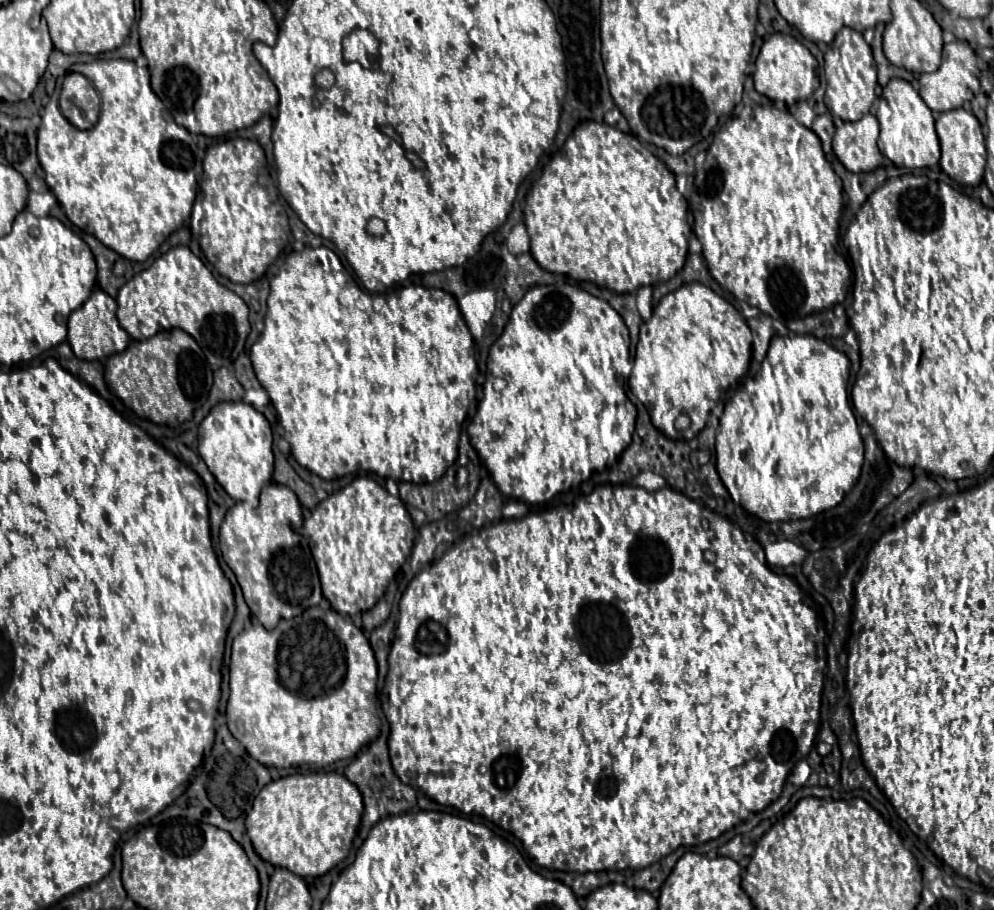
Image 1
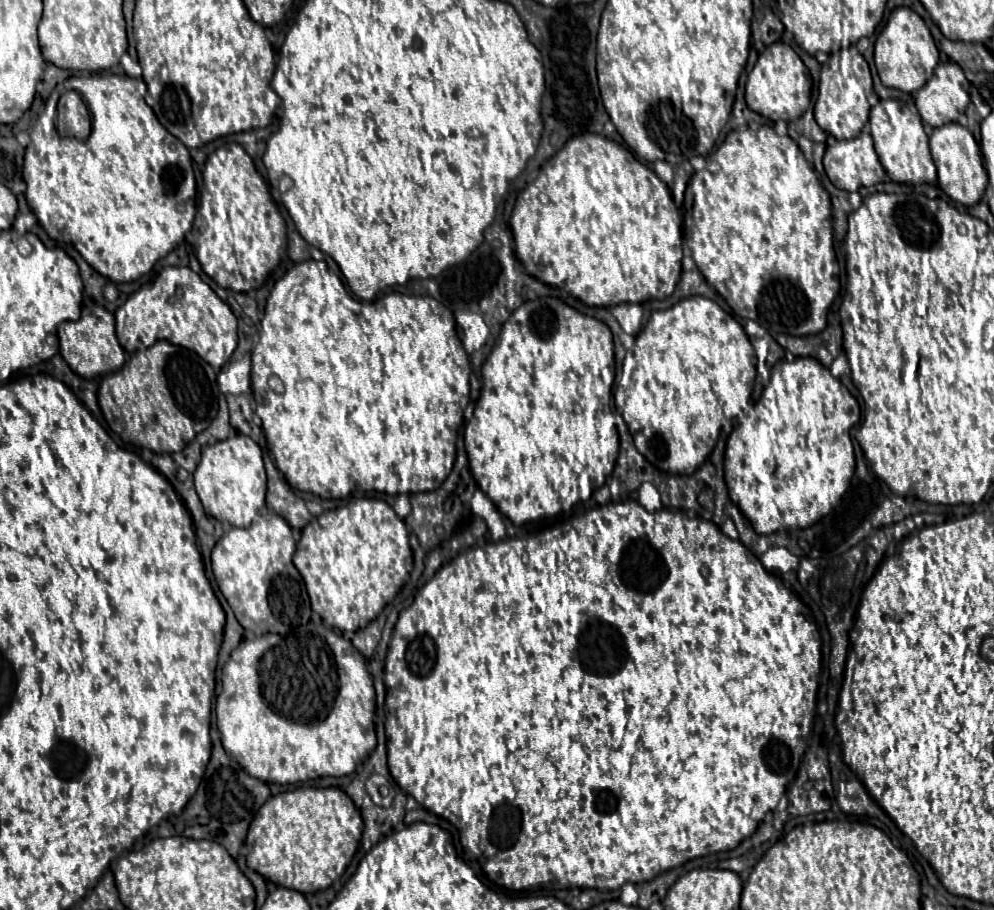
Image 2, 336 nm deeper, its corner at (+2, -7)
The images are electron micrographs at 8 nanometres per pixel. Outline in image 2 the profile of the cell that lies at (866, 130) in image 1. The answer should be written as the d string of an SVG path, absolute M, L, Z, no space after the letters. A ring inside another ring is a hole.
M867 132L827 148L823 168L829 180L839 190L847 192L857 192L861 186L879 184L885 176L885 170L873 148L873 140Z

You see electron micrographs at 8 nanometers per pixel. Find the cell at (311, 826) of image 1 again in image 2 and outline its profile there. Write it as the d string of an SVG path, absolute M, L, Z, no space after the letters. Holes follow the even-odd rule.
M297 788L271 796L255 814L247 834L247 866L263 878L297 890L319 892L349 866L363 834L363 818L339 788Z

